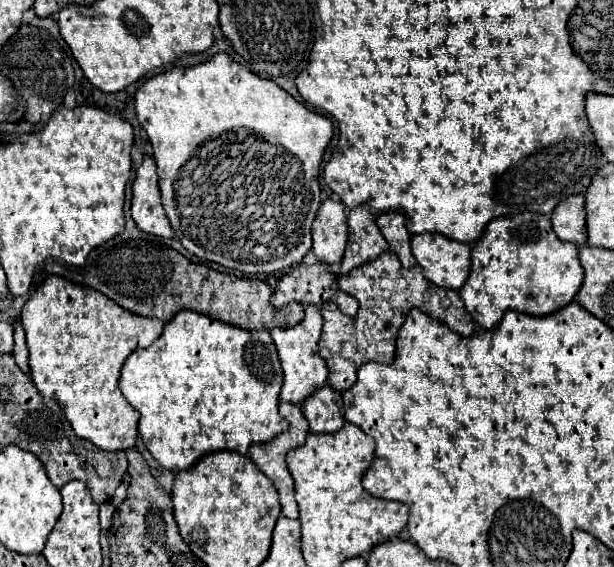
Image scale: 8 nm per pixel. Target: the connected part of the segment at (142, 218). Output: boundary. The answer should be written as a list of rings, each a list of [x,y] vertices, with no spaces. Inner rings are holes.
[[[143,156],[143,162],[135,172],[131,216],[143,232],[157,234],[163,238],[173,238],[173,230],[161,206],[153,156]]]

